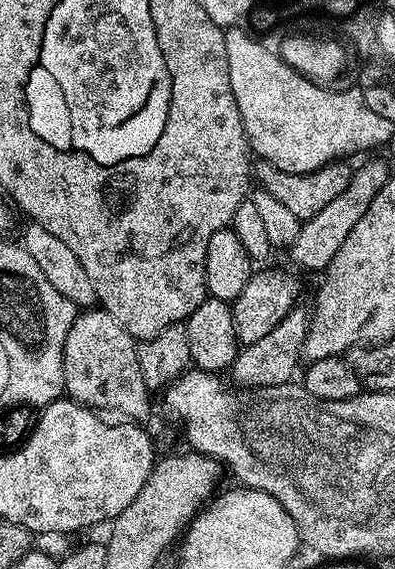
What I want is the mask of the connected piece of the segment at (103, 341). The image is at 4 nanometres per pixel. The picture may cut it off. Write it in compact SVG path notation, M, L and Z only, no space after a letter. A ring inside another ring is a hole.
M92 306L81 311L74 318L70 326L70 334L66 334L64 343L65 393L87 408L99 410L104 414L117 412L120 415L117 417L127 418L132 422L144 422L152 404L148 401L150 390L142 378L142 366L138 366L137 347L138 341L124 329L122 322L118 322L118 318L114 318L114 314L104 311L99 306Z

